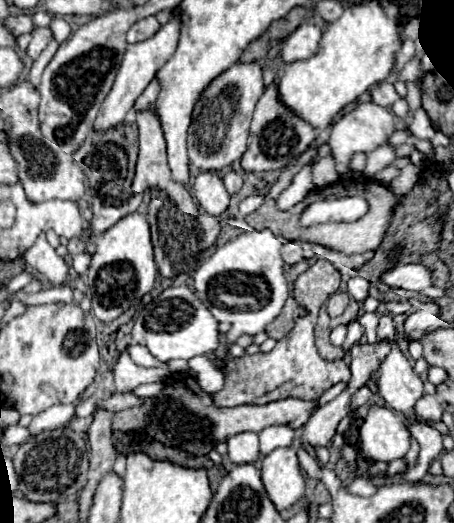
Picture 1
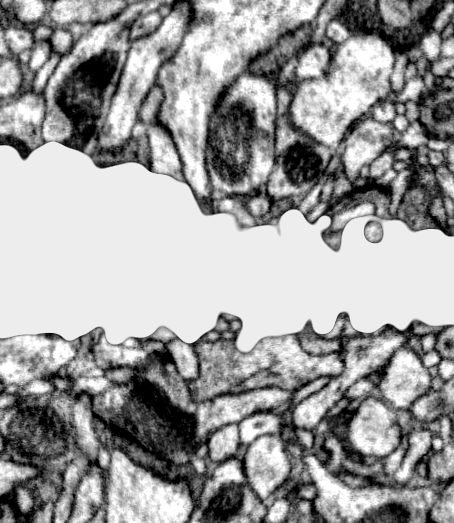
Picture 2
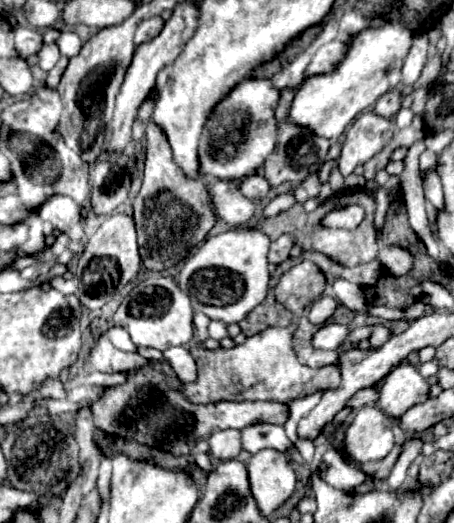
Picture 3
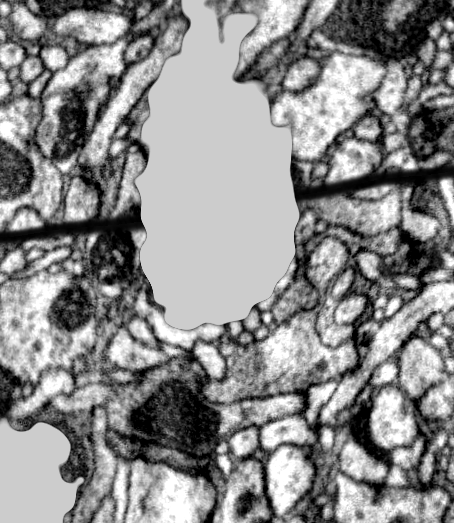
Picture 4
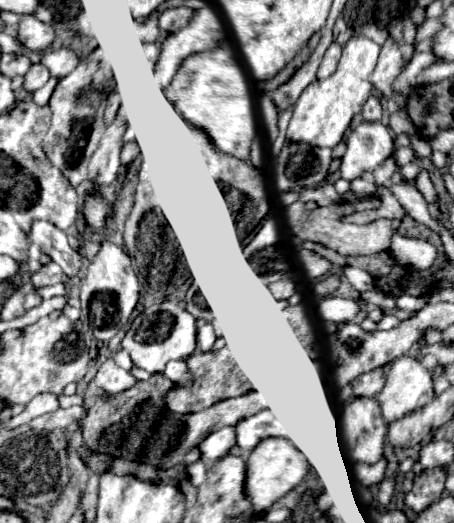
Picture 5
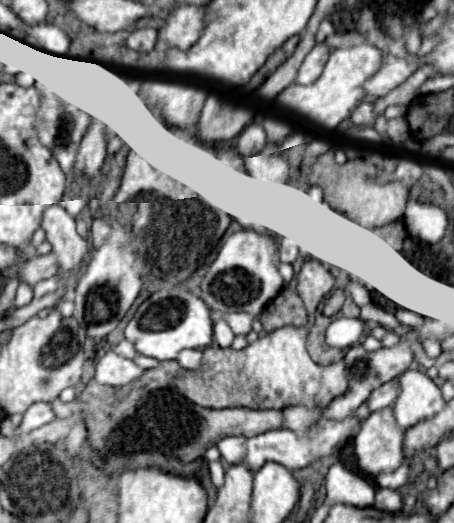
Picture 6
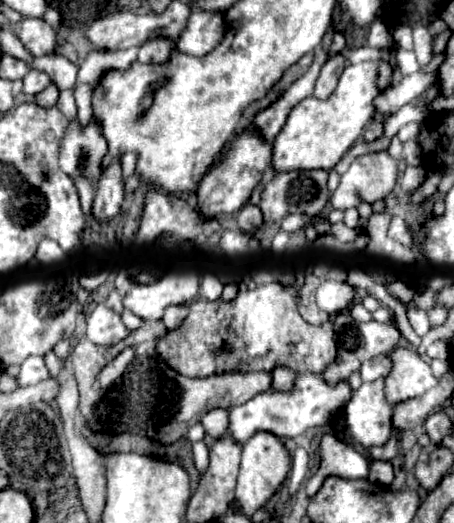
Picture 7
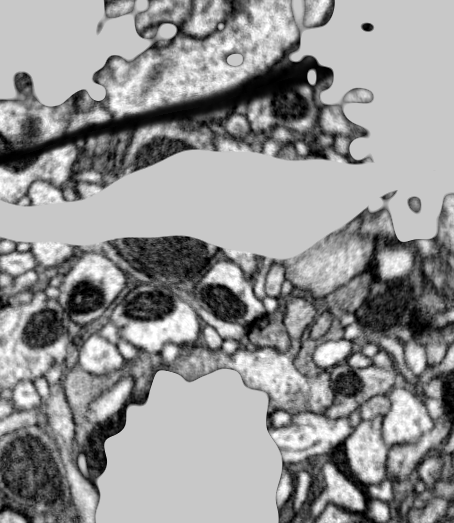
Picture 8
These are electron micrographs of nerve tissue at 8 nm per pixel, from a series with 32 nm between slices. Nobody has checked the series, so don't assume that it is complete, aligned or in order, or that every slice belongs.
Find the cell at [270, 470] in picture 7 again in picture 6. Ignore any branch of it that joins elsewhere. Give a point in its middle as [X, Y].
[276, 491]

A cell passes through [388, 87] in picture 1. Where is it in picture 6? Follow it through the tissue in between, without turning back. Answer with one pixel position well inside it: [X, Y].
[363, 114]

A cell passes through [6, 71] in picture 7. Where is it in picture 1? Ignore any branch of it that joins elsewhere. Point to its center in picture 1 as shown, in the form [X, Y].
[20, 25]

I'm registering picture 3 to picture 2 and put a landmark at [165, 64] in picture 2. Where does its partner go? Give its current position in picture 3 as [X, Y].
[167, 67]

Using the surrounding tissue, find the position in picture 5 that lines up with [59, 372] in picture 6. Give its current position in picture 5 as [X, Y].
[67, 366]

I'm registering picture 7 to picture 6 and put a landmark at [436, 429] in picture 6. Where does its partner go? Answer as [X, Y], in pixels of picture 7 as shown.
[427, 404]

